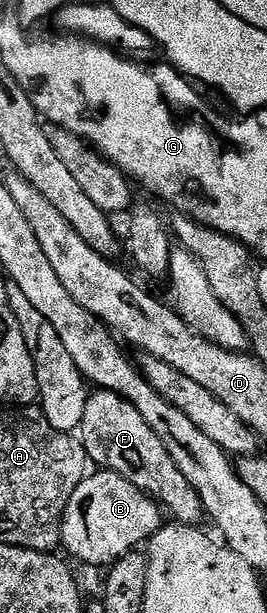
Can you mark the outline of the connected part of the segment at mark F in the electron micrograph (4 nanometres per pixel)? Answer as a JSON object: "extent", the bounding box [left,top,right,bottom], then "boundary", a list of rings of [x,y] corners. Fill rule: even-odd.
{"extent":[80,390,204,525],"boundary":[[[94,390],[87,395],[80,439],[89,463],[99,469],[120,474],[145,496],[150,497],[171,521],[201,525],[204,520],[202,503],[196,490],[184,478],[180,466],[172,462],[172,454],[164,450],[164,442],[156,438],[152,426],[130,402],[114,392]]]}

